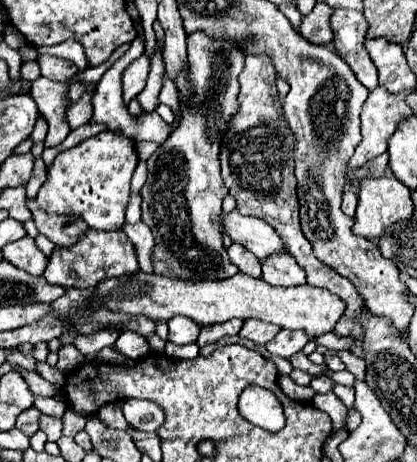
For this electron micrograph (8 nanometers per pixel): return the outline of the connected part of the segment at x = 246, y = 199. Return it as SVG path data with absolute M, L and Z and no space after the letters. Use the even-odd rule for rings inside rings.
M256 54L246 58L246 66L240 74L240 112L234 116L230 128L228 128L228 140L222 144L220 160L222 160L222 178L228 186L230 194L236 198L236 208L244 216L256 216L266 220L276 234L282 238L286 250L296 258L300 268L304 268L308 276L310 286L328 288L332 294L340 296L346 302L346 312L336 324L336 334L340 336L354 336L356 348L352 354L362 354L362 328L358 324L360 308L364 306L364 300L360 298L358 290L352 286L352 282L328 266L324 266L314 254L312 246L306 240L306 236L300 230L300 204L296 194L296 176L292 170L292 130L288 130L288 122L284 122L282 116L282 104L284 100L278 96L276 88L276 68L272 66L272 58L268 54ZM226 146L228 146L228 158L226 158Z

